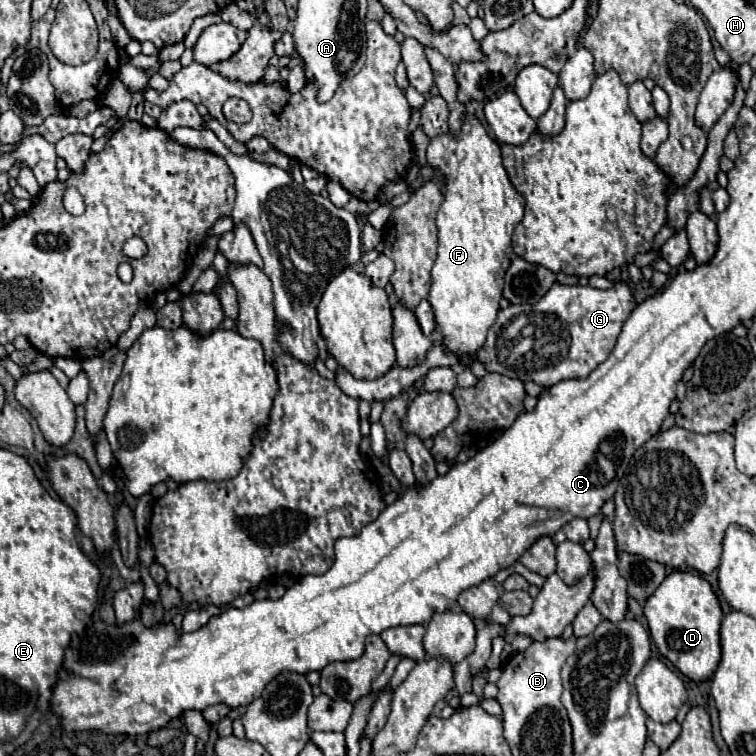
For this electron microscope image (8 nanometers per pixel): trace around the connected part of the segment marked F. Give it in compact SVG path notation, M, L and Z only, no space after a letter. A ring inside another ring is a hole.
M472 114L462 116L462 128L458 136L440 134L430 140L426 158L428 166L444 176L444 202L436 215L438 226L438 258L432 268L432 288L428 302L434 308L436 328L442 332L442 342L448 350L460 356L468 366L470 356L486 342L486 332L496 320L498 302L502 298L504 272L510 266L512 256L512 232L524 216L524 198L516 192L502 166L500 144L488 134L486 126Z

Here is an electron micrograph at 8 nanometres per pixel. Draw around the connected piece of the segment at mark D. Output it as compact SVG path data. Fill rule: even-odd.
M672 572L646 600L644 616L658 652L668 658L684 676L694 682L714 674L720 662L720 622L722 610L712 586L692 572Z

